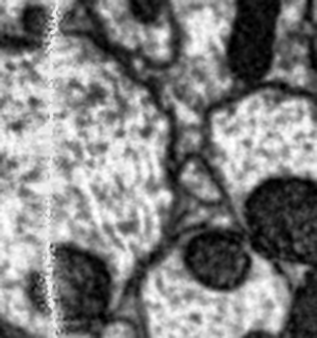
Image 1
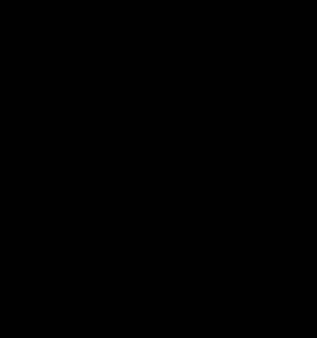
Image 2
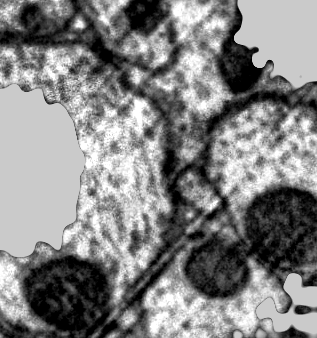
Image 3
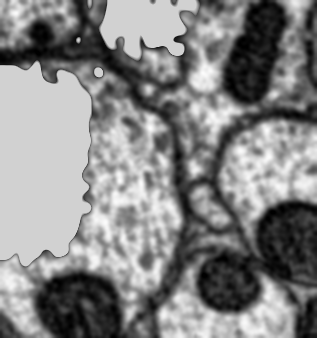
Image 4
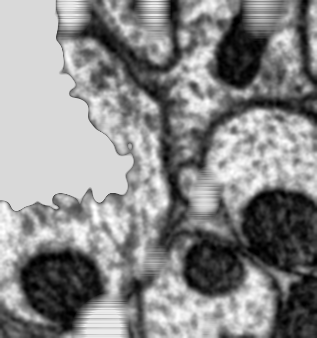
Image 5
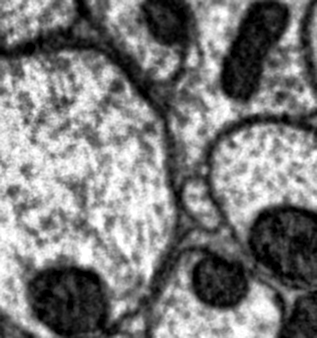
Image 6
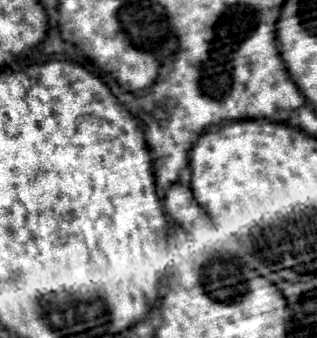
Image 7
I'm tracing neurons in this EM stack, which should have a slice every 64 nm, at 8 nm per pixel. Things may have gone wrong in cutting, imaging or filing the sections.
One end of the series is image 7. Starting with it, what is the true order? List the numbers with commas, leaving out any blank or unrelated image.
7, 6, 5, 4, 3, 1

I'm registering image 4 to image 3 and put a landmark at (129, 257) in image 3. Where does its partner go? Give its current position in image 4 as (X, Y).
(141, 270)

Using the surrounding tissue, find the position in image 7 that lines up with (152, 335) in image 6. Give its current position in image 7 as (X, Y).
(160, 337)

